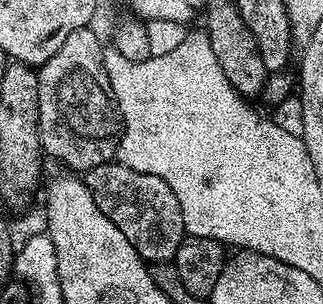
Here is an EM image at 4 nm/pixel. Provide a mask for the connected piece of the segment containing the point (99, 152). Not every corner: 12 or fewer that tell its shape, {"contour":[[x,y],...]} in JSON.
{"contour":[[74,30],[38,68],[40,147],[109,163],[122,117],[104,48]]}

